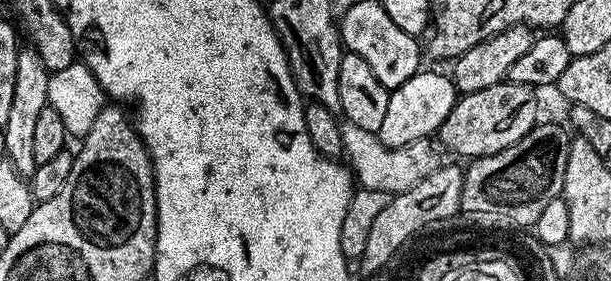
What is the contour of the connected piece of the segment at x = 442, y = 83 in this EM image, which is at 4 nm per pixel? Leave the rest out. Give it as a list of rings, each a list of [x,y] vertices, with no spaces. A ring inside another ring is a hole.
[[[419,69],[400,88],[390,91],[388,116],[384,116],[384,124],[380,124],[377,133],[385,146],[403,146],[437,135],[440,124],[444,124],[458,101],[460,95],[454,88],[453,77],[449,73],[437,74],[434,70],[426,69]]]

